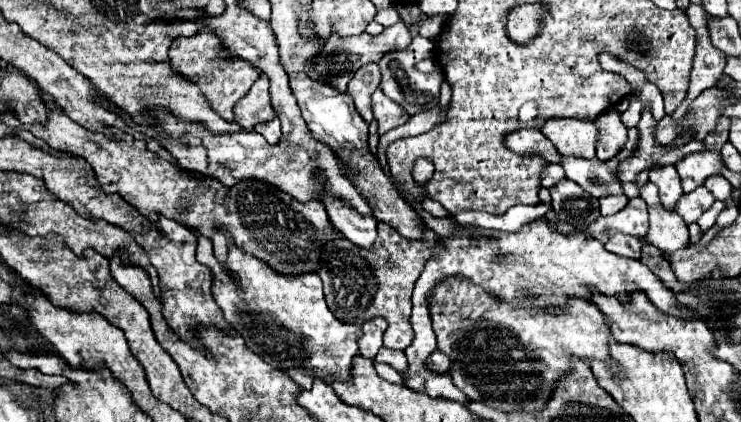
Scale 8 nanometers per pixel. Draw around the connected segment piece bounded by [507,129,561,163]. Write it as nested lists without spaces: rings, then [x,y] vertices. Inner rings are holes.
[[[535,129],[513,131],[507,137],[507,147],[509,147],[509,151],[515,151],[515,153],[543,155],[543,159],[547,159],[549,163],[559,163],[561,161],[561,155],[557,153],[557,149],[543,137],[541,131],[535,131]]]

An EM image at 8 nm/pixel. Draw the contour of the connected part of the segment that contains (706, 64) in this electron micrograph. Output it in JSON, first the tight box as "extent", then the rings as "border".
{"extent":[671,3,725,120],"border":[[[691,3],[685,13],[687,13],[689,23],[695,27],[697,47],[695,47],[695,59],[693,59],[693,69],[691,69],[689,91],[687,91],[687,96],[681,105],[671,115],[675,120],[685,115],[687,107],[689,107],[693,99],[701,91],[713,87],[719,81],[719,77],[723,75],[723,67],[725,67],[725,53],[721,53],[719,49],[715,49],[711,45],[709,29],[707,29],[707,19],[705,19],[703,7]]]}

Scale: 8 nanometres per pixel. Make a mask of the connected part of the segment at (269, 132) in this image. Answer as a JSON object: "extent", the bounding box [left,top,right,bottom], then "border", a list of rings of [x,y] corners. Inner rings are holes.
{"extent":[255,117,281,145],"border":[[[275,117],[273,121],[269,121],[269,123],[259,123],[257,127],[255,127],[255,131],[257,133],[261,133],[265,139],[267,139],[267,143],[271,143],[271,145],[275,145],[275,143],[279,143],[279,139],[281,139],[281,125],[279,125],[279,119]]]}

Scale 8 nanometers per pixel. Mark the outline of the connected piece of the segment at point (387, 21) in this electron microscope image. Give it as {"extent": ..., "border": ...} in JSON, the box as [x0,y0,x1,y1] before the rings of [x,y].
{"extent":[375,9,399,27],"border":[[[385,9],[385,11],[379,11],[377,17],[375,17],[377,23],[381,23],[383,27],[391,27],[395,23],[399,23],[399,13],[395,9]]]}

